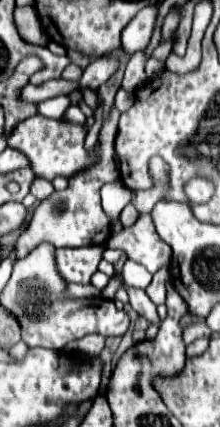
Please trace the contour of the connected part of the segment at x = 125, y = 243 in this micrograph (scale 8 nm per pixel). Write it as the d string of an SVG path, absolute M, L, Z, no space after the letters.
M138 221L130 229L122 229L120 233L114 233L108 241L108 247L112 249L124 249L128 259L134 259L136 263L144 265L152 275L171 261L172 250L162 239L158 239L152 233L138 231Z

